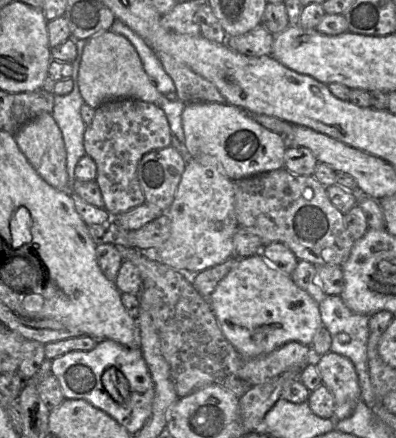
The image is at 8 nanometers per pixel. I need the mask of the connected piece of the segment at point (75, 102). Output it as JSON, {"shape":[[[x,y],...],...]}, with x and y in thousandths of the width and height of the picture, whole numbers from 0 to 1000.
{"shape":[[[205,130],[189,142],[189,208],[169,217],[136,217],[136,242],[129,256],[159,313],[167,340],[167,384],[174,404],[177,427],[187,404],[187,388],[194,370],[215,354],[210,308],[217,285],[202,263],[202,247],[215,235],[197,196],[197,164]]]}

